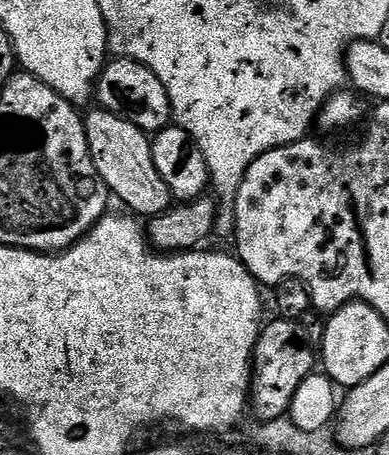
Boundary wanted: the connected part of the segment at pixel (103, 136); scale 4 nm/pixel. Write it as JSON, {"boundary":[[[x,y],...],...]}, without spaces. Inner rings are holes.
{"boundary":[[[94,108],[90,115],[87,113],[84,121],[92,164],[96,164],[96,172],[100,180],[104,180],[107,191],[113,197],[115,194],[131,210],[127,210],[131,215],[142,220],[149,220],[171,209],[170,189],[164,180],[160,180],[156,160],[152,160],[151,135],[132,124],[132,120],[101,108]]]}

